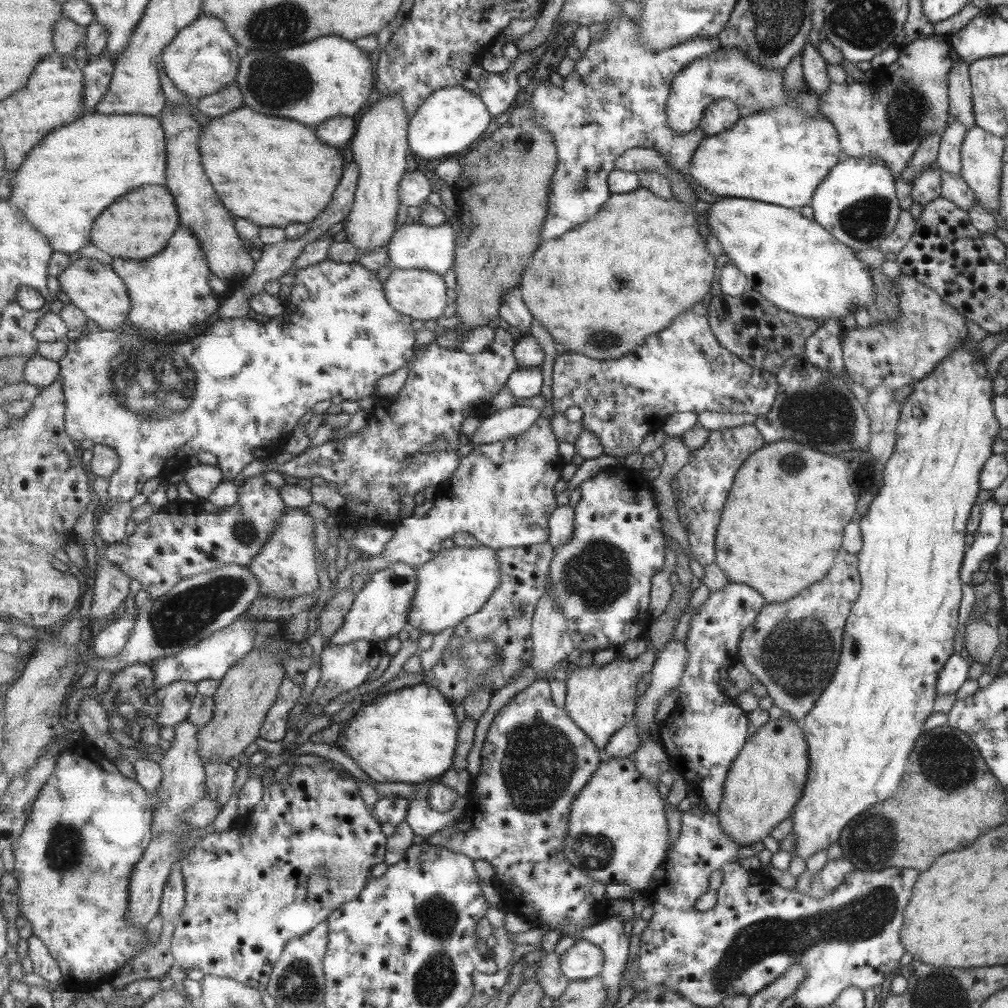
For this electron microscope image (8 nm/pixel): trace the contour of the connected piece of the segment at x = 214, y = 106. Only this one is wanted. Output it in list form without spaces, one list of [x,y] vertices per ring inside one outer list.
[[[238,81],[215,95],[205,96],[198,100],[197,110],[210,118],[221,118],[225,114],[231,114],[246,106]]]

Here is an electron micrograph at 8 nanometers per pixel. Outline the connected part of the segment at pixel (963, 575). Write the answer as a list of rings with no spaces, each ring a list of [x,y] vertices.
[[[989,500],[980,505],[980,521],[973,533],[974,541],[965,551],[959,569],[961,584],[970,585],[971,574],[978,570],[981,560],[991,558],[1000,543],[1002,529],[1002,506]]]

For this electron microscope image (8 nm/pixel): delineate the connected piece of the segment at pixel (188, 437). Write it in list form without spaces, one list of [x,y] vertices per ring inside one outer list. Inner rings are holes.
[[[327,259],[319,264],[296,270],[287,308],[283,320],[271,319],[275,324],[281,326],[279,332],[261,332],[261,328],[257,328],[257,320],[253,320],[253,315],[251,315],[249,317],[219,319],[203,335],[193,337],[178,345],[157,346],[157,342],[145,342],[145,338],[133,338],[133,334],[117,334],[117,332],[110,330],[93,330],[87,335],[82,335],[77,341],[70,341],[66,357],[60,360],[62,366],[60,376],[63,381],[67,405],[66,428],[68,433],[78,442],[92,440],[95,444],[106,444],[114,448],[122,460],[121,468],[110,479],[110,501],[108,504],[101,504],[97,507],[100,515],[108,513],[113,505],[129,502],[133,496],[141,494],[145,488],[144,482],[147,482],[149,478],[161,476],[167,466],[173,466],[173,458],[177,458],[178,455],[184,454],[185,458],[189,458],[201,450],[208,451],[217,458],[224,478],[230,481],[235,480],[241,474],[240,472],[245,470],[245,466],[249,466],[251,462],[255,462],[259,458],[270,460],[273,456],[281,454],[281,450],[289,442],[289,438],[293,436],[293,430],[306,420],[311,408],[317,402],[323,402],[323,400],[365,400],[374,397],[375,384],[377,389],[377,382],[383,376],[405,368],[405,364],[414,359],[415,346],[418,346],[417,339],[415,340],[415,328],[413,328],[414,318],[401,314],[400,311],[395,310],[394,306],[390,305],[384,282],[379,280],[377,271],[369,270],[359,262],[335,262]]]

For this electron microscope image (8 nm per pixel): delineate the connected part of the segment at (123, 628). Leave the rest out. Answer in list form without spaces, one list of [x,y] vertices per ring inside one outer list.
[[[121,613],[94,640],[94,653],[98,658],[118,656],[131,640],[137,615]]]

